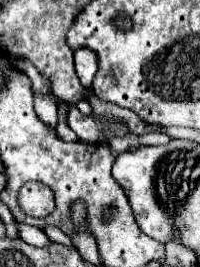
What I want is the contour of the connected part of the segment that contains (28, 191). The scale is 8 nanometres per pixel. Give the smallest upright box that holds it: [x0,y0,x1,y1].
[19,182,55,218]

